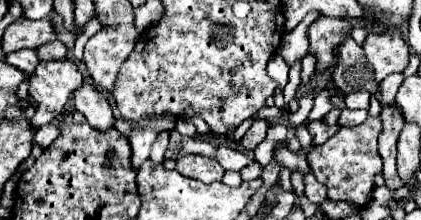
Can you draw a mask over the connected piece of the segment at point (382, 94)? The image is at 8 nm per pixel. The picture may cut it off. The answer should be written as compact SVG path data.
M390 74L390 76L386 76L386 80L382 80L380 90L376 92L376 98L382 106L394 104L394 98L396 98L396 92L398 92L402 80L404 80L402 74Z

